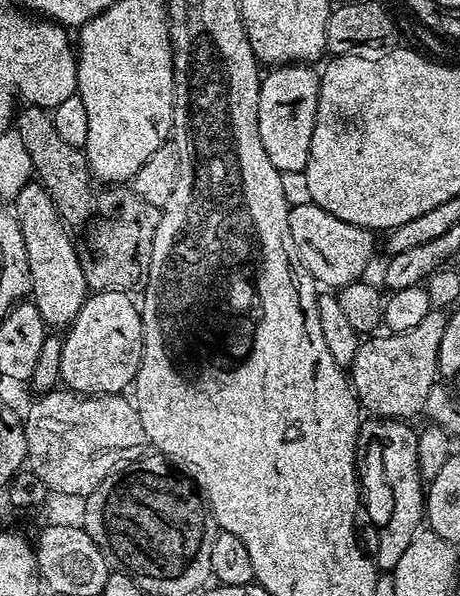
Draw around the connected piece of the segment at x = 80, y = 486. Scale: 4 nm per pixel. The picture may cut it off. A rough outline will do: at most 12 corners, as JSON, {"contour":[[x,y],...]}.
{"contour":[[39,394],[29,470],[79,497],[147,450],[125,394]]}

